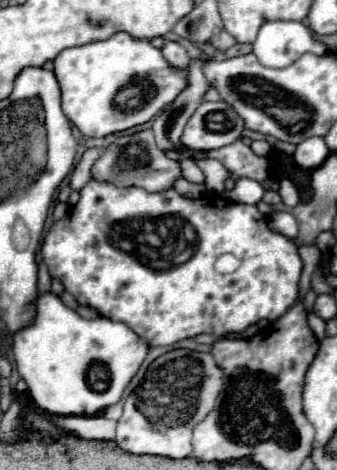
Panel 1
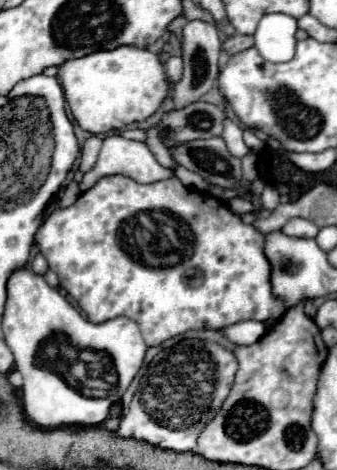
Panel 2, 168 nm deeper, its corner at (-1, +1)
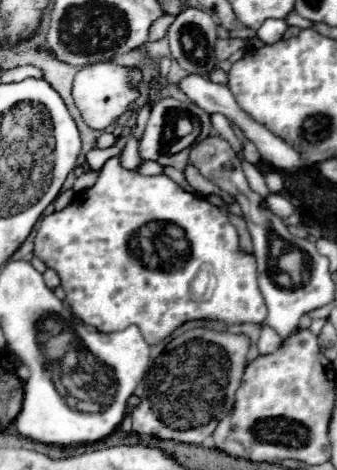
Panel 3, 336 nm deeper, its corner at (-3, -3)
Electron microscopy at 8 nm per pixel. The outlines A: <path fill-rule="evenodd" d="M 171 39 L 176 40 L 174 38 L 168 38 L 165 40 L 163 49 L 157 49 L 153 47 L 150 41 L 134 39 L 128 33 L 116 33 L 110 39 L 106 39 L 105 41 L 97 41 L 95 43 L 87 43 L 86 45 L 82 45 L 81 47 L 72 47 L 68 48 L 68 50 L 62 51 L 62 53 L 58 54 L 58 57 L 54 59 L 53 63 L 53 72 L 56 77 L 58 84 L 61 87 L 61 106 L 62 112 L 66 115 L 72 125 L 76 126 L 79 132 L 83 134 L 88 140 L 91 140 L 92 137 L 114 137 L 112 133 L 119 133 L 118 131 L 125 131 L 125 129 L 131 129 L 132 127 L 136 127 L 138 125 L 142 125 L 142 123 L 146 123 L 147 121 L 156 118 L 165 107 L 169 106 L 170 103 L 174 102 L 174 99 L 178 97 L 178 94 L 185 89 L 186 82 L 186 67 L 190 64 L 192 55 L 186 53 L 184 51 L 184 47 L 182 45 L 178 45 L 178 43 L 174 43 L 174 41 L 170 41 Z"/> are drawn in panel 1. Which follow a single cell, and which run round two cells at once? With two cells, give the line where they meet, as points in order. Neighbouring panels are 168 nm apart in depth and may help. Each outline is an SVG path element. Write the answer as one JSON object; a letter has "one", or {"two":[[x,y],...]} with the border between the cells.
{"A":{"two":[[161,50],[161,54],[171,66],[185,70]]}}

